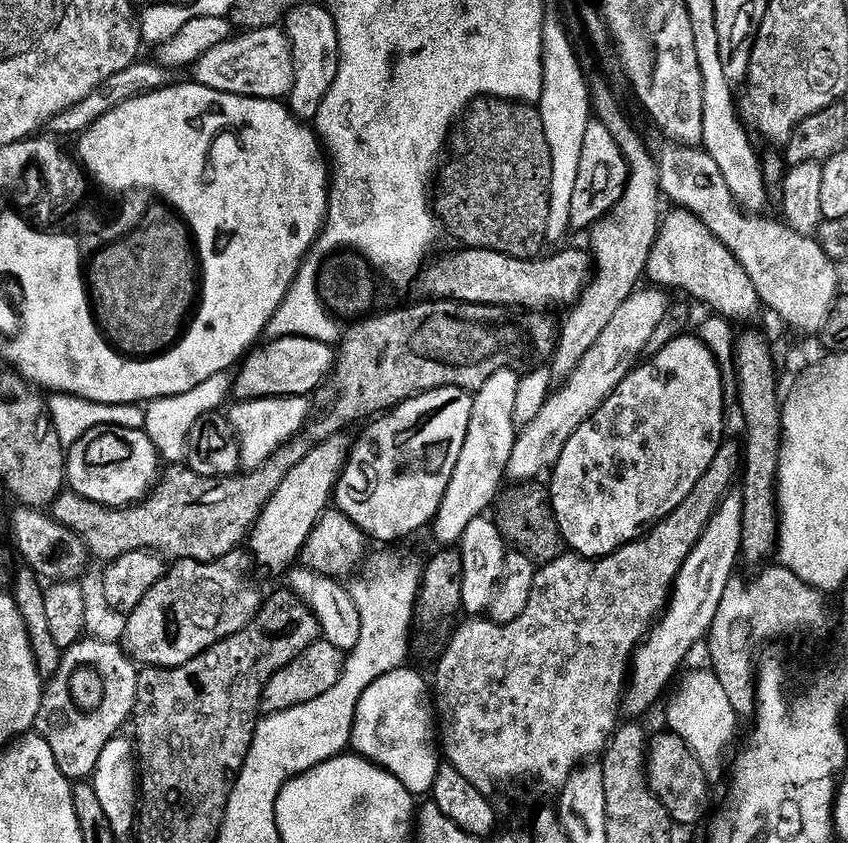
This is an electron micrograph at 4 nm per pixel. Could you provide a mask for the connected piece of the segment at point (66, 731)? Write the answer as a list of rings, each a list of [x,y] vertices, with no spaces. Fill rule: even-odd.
[[[111,650],[88,658],[94,660],[76,662],[66,688],[60,688],[66,690],[64,704],[53,704],[49,709],[52,726],[46,744],[60,772],[72,782],[85,781],[95,773],[108,742],[131,721],[138,704],[138,672],[126,657]]]

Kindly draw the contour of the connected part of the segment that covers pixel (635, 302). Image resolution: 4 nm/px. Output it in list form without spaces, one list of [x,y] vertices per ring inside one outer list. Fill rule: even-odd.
[[[658,288],[647,289],[630,294],[619,306],[598,340],[567,376],[563,383],[565,386],[542,404],[544,406],[525,430],[523,427],[519,431],[508,463],[507,477],[510,480],[530,482],[549,477],[566,442],[577,432],[578,426],[588,420],[625,379],[630,368],[626,362],[651,345],[654,330],[667,319],[669,312],[667,293]]]

